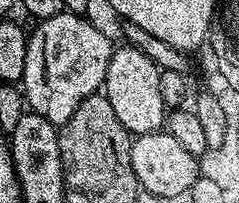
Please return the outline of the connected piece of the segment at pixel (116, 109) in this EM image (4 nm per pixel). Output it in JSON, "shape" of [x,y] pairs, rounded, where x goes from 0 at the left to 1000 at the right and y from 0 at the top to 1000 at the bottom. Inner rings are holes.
{"shape":[[[544,222],[485,227],[464,261],[456,340],[439,340],[439,399],[423,448],[444,468],[456,517],[473,517],[473,557],[490,557],[490,596],[523,616],[552,670],[603,665],[669,640],[690,606],[690,532],[674,498],[674,335],[590,241]]]}

